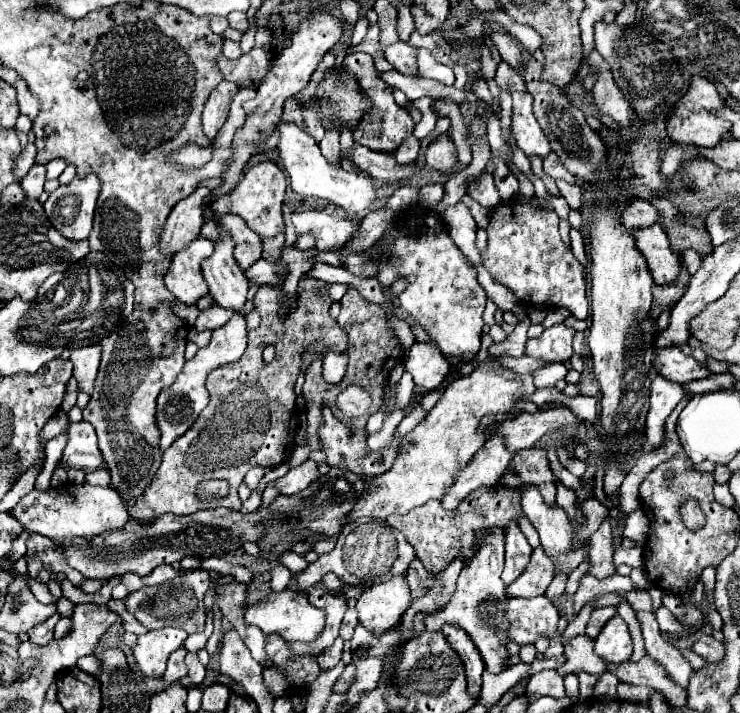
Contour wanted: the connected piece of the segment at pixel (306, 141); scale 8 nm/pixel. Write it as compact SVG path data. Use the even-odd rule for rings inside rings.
M278 123L278 129L280 129L278 153L292 181L294 193L298 193L300 197L318 197L324 201L332 201L352 217L364 215L372 207L372 203L376 201L376 187L374 187L374 179L366 171L346 171L334 165L322 155L314 139L294 123Z

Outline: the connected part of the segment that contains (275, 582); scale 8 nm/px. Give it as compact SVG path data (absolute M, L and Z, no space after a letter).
M277 566L271 570L271 591L280 592L286 589L290 579L291 572L284 566Z

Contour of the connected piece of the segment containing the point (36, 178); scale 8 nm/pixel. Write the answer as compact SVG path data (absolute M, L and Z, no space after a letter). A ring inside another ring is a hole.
M34 163L32 169L22 177L20 185L28 197L38 199L40 193L44 191L44 181L46 181L46 163Z

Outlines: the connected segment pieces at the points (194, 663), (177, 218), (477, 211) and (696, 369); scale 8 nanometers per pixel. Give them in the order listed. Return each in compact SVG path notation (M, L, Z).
M188 653L186 655L186 665L188 665L188 675L190 675L192 683L194 685L202 685L204 675L206 675L206 667L200 663L198 655L196 653Z
M198 187L192 195L174 205L164 225L164 231L161 232L162 253L174 255L200 235L200 225L204 223L204 199L210 193L212 189Z
M467 194L461 201L465 205L468 205L468 208L476 221L477 227L486 229L490 221L490 209L481 206Z
M676 347L660 351L656 361L654 361L654 367L666 379L672 379L672 381L682 383L682 385L690 383L690 381L696 381L696 379L704 379L712 373L706 363L696 361L692 355L684 355Z

